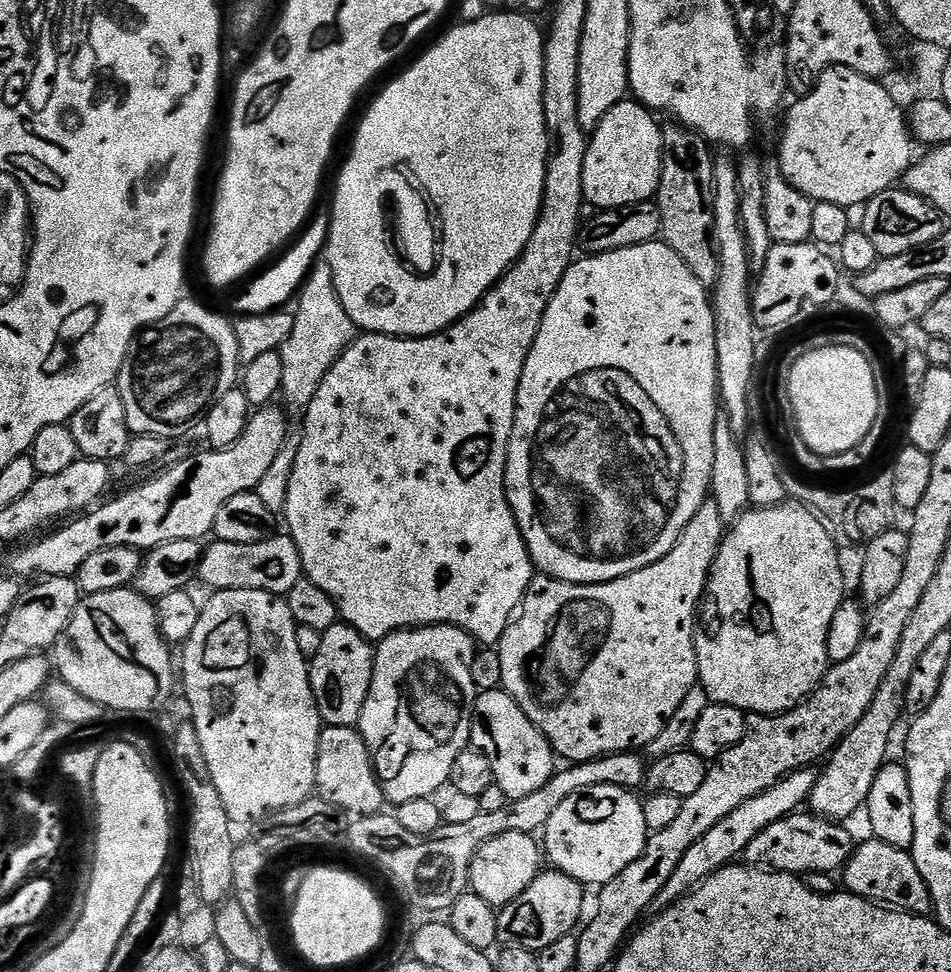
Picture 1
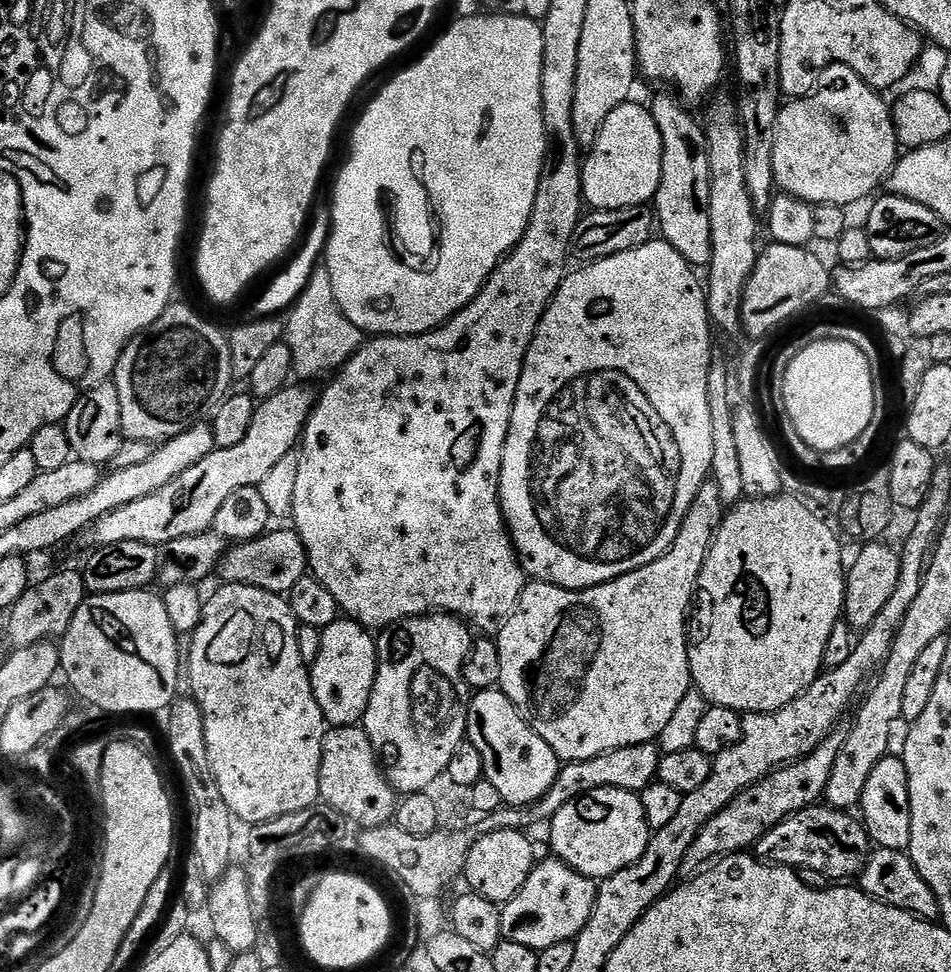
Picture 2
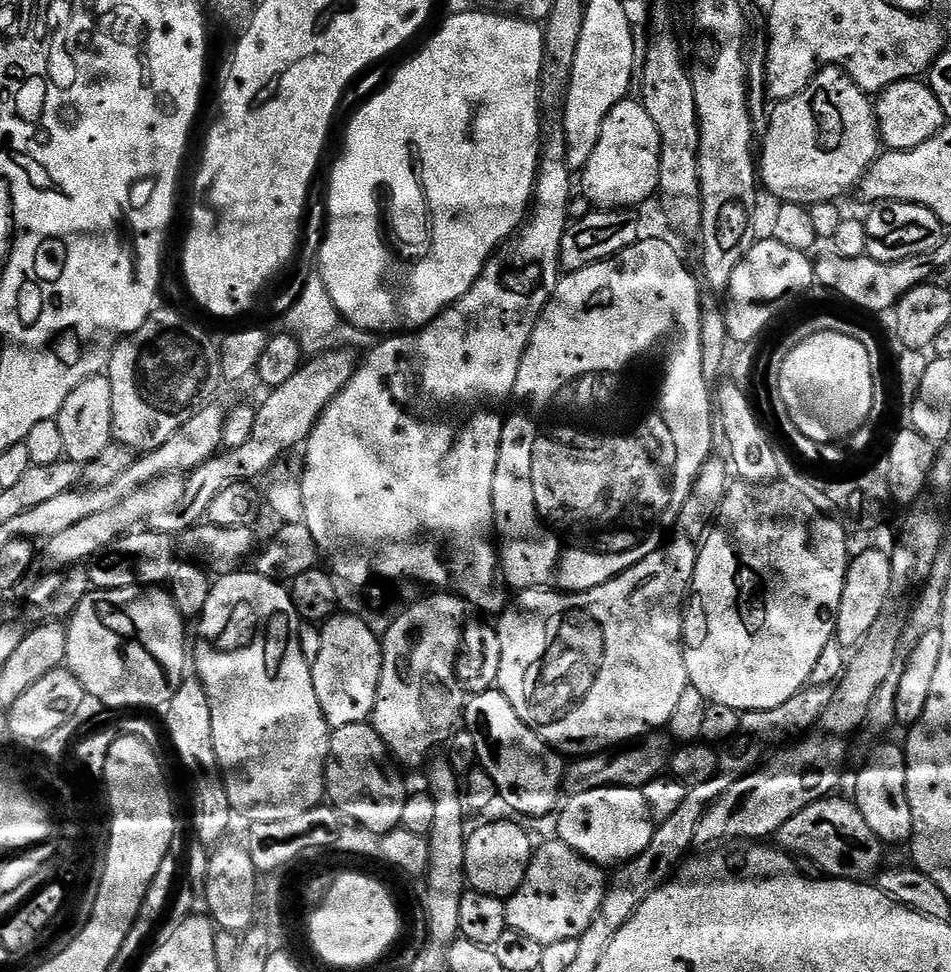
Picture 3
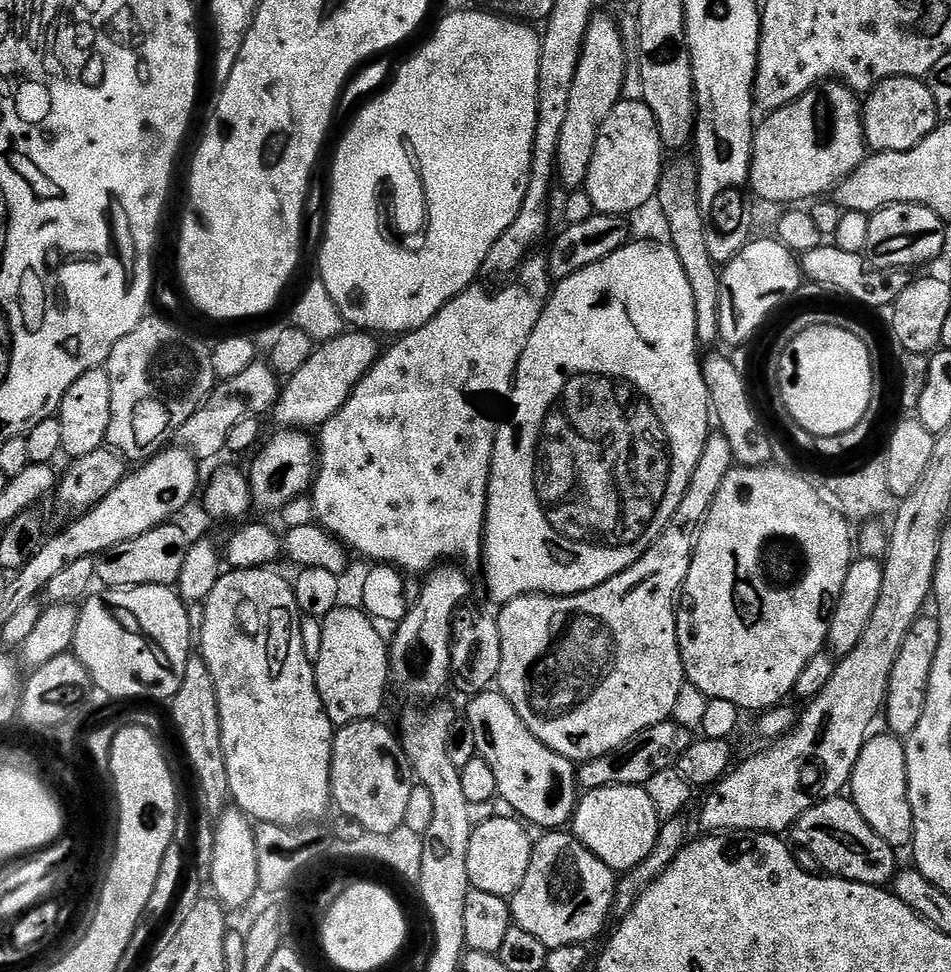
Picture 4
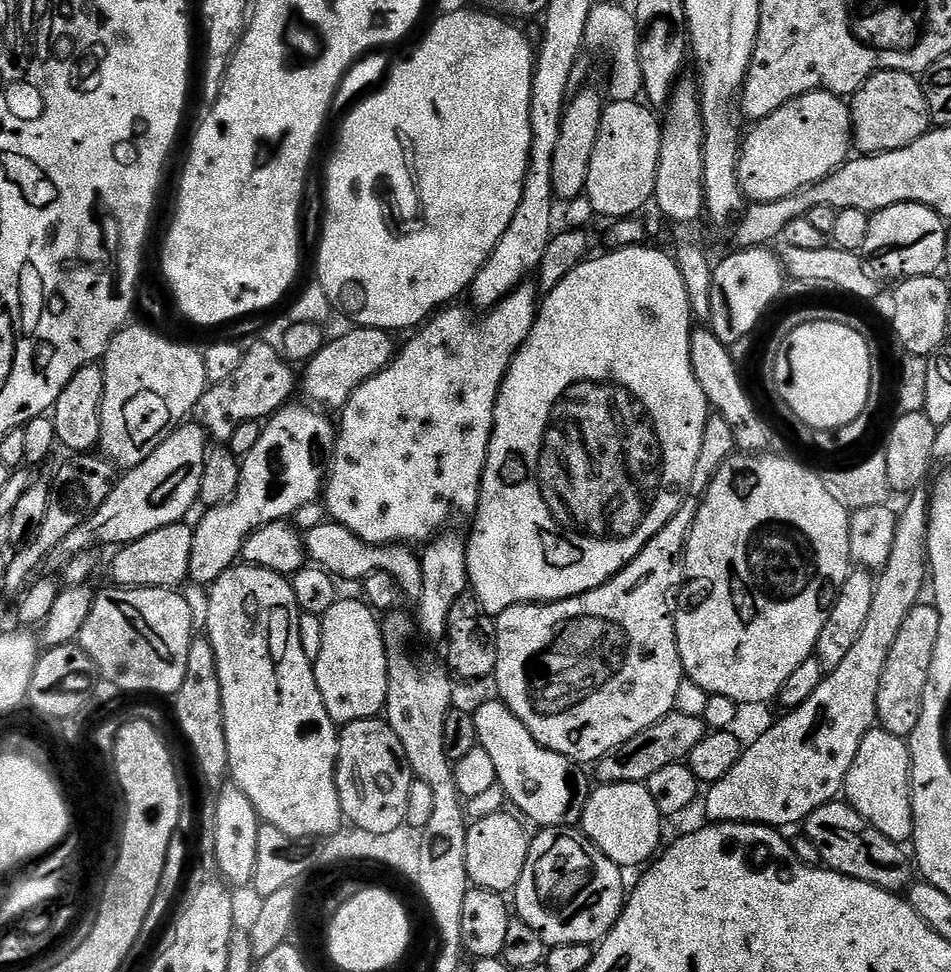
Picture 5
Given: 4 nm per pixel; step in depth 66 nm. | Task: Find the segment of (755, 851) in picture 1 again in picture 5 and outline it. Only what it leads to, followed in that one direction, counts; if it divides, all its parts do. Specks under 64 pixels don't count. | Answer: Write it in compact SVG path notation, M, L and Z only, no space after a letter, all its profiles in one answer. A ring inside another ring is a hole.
M837 798L830 804L818 806L818 810L811 812L804 821L802 832L812 843L814 850L818 850L821 865L831 871L870 882L894 893L907 889L913 883L914 868L910 863L909 853L904 853L905 849L901 845L874 830L874 826L867 824L851 804L843 799Z

